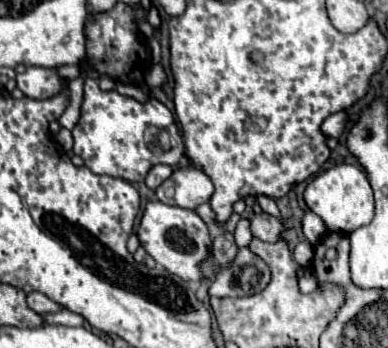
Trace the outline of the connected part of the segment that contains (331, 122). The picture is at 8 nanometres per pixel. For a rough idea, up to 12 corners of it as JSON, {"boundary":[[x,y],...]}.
{"boundary":[[346,112],[332,114],[322,124],[328,138],[338,138],[348,128]]}

